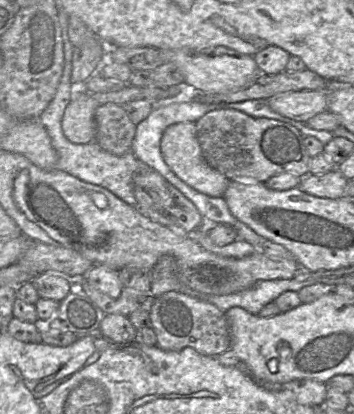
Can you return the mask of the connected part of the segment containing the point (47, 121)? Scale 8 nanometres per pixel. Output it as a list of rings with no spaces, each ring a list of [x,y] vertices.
[[[62,34],[64,47],[64,69],[57,87],[56,94],[46,109],[38,117],[38,121],[46,128],[52,146],[57,153],[56,169],[64,171],[82,181],[106,188],[125,203],[135,206],[136,199],[133,192],[133,178],[143,168],[147,167],[140,162],[132,151],[122,155],[115,156],[103,150],[95,141],[88,144],[74,144],[64,135],[61,127],[64,111],[71,100],[71,72],[72,61],[66,60],[66,46]]]

